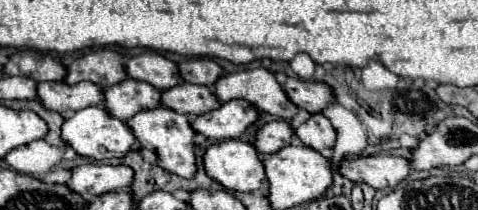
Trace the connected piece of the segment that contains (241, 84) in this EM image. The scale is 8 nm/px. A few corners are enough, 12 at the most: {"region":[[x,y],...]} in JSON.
{"region":[[263,67],[221,75],[221,103],[245,99],[285,121],[297,107]]}

